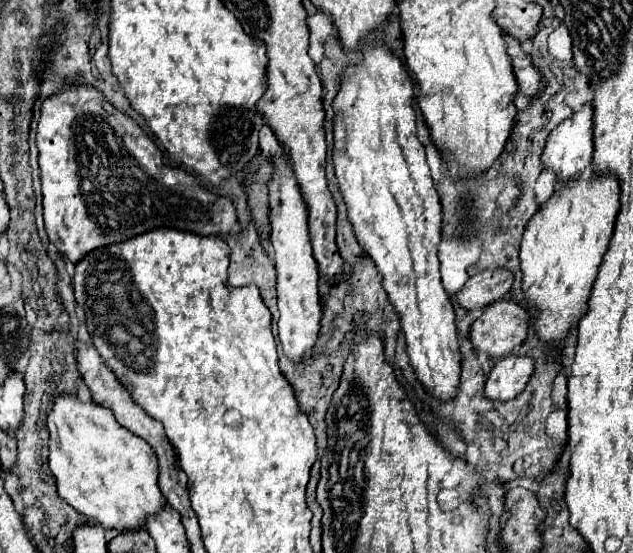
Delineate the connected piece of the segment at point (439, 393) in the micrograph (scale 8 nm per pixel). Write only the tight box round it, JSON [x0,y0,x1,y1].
[335,46,461,402]

